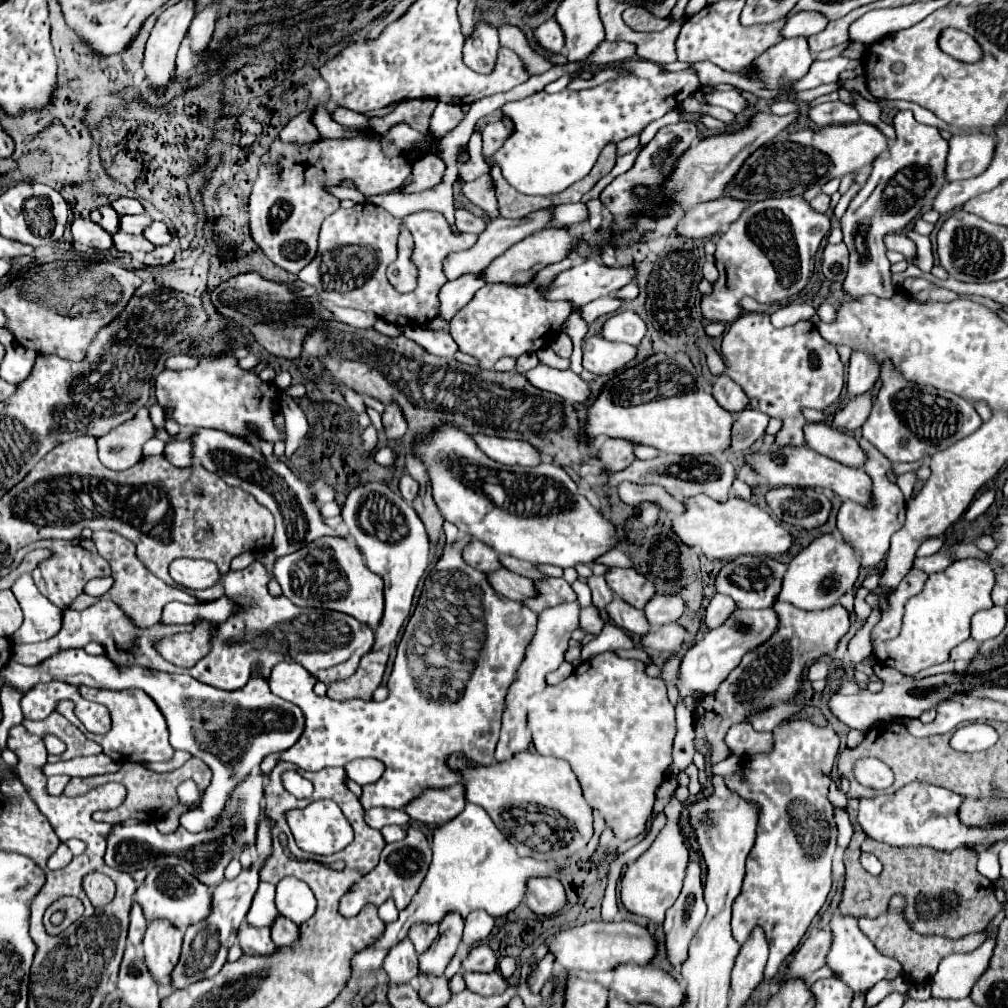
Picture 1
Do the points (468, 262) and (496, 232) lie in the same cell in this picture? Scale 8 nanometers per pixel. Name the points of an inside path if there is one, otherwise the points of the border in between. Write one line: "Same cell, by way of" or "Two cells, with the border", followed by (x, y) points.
Same cell, by way of (483, 246)

